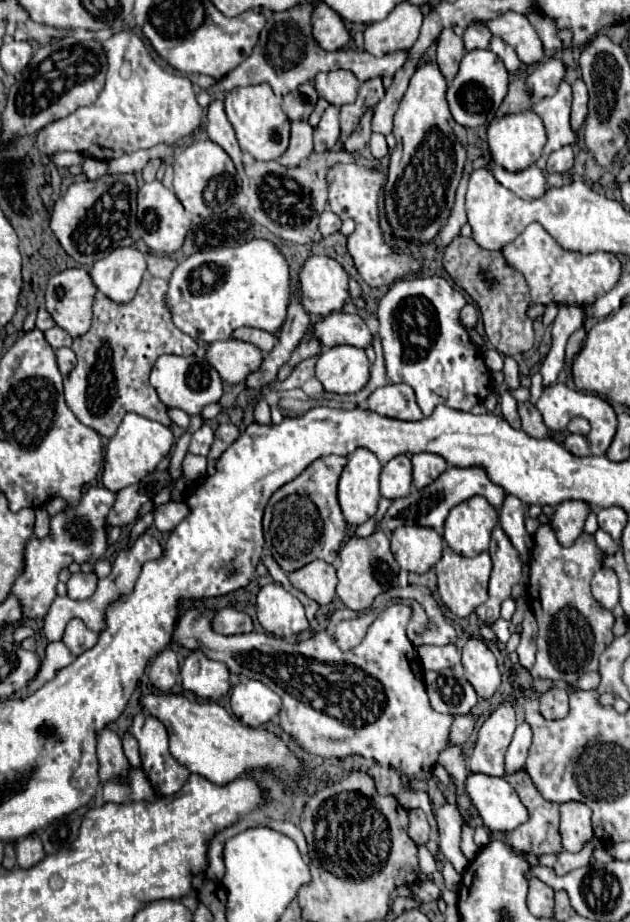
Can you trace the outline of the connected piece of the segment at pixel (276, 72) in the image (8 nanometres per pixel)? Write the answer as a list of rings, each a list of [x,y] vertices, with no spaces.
[[[315,3],[311,5],[297,5],[293,9],[281,11],[281,13],[273,13],[267,19],[265,29],[261,31],[261,37],[253,49],[253,53],[241,63],[237,65],[231,73],[227,73],[223,79],[217,81],[219,91],[231,91],[235,87],[245,87],[245,85],[261,85],[267,83],[273,87],[273,91],[277,95],[287,95],[289,91],[297,89],[299,85],[307,83],[309,79],[313,79],[319,71],[333,71],[333,69],[349,69],[357,75],[359,81],[367,81],[371,77],[393,77],[395,71],[399,71],[409,57],[409,51],[399,51],[399,53],[391,53],[385,57],[373,57],[371,53],[363,51],[323,51],[311,37],[311,11],[313,11]]]

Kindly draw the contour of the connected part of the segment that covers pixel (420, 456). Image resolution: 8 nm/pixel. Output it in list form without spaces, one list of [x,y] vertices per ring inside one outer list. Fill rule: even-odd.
[[[417,453],[413,455],[411,461],[413,461],[413,485],[417,489],[423,489],[431,481],[435,481],[435,477],[439,477],[439,473],[443,473],[449,467],[447,461],[435,453]]]

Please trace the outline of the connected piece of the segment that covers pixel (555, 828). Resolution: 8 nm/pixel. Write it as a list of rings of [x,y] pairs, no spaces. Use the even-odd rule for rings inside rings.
[[[513,773],[513,775],[505,775],[505,781],[519,793],[523,805],[529,809],[529,821],[519,825],[517,829],[507,833],[507,845],[511,845],[517,853],[531,853],[531,855],[547,855],[547,853],[559,853],[563,849],[561,845],[561,835],[559,835],[559,805],[545,801],[541,797],[541,793],[535,789],[535,785],[531,783],[527,773]]]

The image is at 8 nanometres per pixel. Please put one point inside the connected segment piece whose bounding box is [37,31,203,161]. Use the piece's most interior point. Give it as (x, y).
(141, 105)

